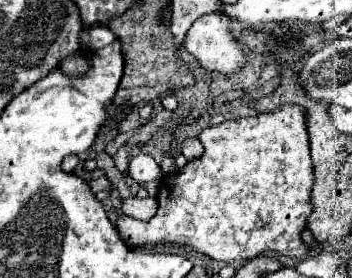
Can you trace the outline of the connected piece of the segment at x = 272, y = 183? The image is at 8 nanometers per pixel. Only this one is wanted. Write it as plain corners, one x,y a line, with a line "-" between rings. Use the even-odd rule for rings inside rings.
282,106
270,114
258,114
254,118
240,118
240,120
228,120
228,122
222,122
222,124
216,124
216,126
210,126
210,128
204,128
200,134
198,134
198,140
202,142
204,146
204,154
192,162
186,164
184,170
180,170
178,174
172,174
172,176
164,176
162,178
162,184
160,184
160,192
158,192
158,212
154,218
150,218
148,222
142,222
142,220
136,220
136,218
130,218
130,216
120,216
118,218
118,232
120,232
120,238
128,244
128,246
144,246
144,244
156,244
156,242
178,242
178,244
186,244
190,248
194,248
196,252
200,254
206,254
210,256
212,260
221,262
229,262
232,260
240,260
242,254
244,260
248,258
256,258
260,254
270,254
270,252
276,252
276,254
282,254
282,256
290,256
290,258
306,258
308,256
308,248
306,244
302,242
300,238
300,232
306,228
306,218
310,216
312,212
312,206
310,206
310,188
312,188
312,160
310,160
310,148
308,148
308,132
306,132
306,112
302,106

